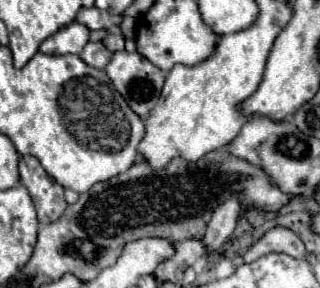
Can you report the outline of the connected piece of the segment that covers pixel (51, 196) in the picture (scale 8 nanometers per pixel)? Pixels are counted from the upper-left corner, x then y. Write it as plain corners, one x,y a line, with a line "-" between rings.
31,155
21,157
19,175
21,175
21,183
27,187
35,203
39,221
43,225
55,223
67,209
67,203
63,199
63,187
55,179
51,179
47,171
39,165
39,161

